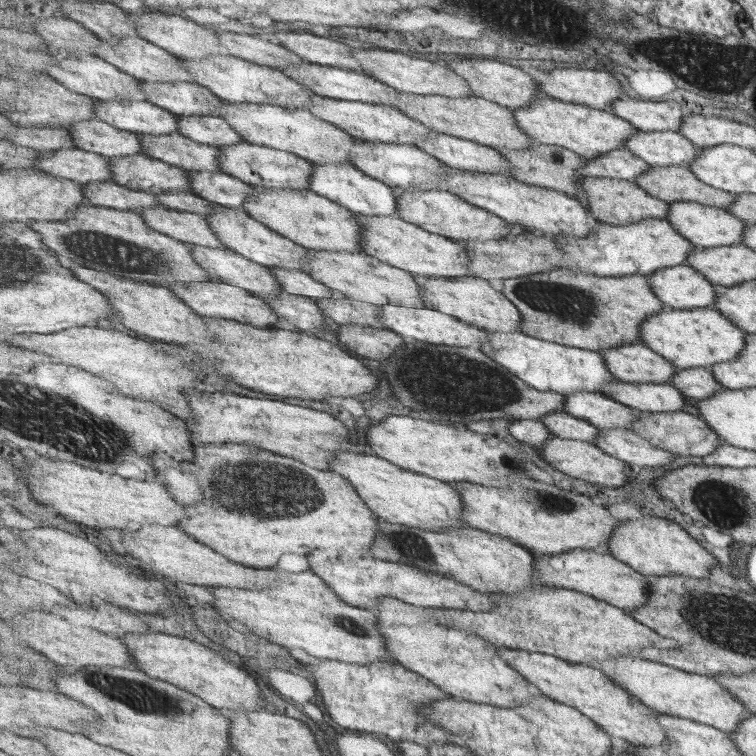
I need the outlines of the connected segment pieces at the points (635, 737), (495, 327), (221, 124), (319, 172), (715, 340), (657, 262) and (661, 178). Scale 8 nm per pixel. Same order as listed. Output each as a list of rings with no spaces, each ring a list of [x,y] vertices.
[[[498,647],[498,653],[510,662],[536,689],[554,701],[575,707],[594,720],[611,737],[628,741],[635,747],[657,747],[665,743],[655,712],[648,704],[636,699],[618,682],[592,665],[582,665],[549,654],[519,648]]]
[[[422,275],[415,277],[421,286],[419,290],[423,291],[423,302],[425,302],[426,307],[450,314],[462,322],[487,332],[511,333],[521,331],[522,314],[519,307],[515,306],[509,298],[505,298],[503,292],[495,290],[487,280],[475,276],[452,279]]]
[[[180,115],[179,124],[180,130],[178,131],[181,134],[201,144],[223,147],[246,142],[233,125],[221,116]]]
[[[313,162],[314,172],[310,189],[324,197],[338,202],[356,214],[367,216],[397,216],[399,210],[398,194],[386,182],[365,174],[353,164],[321,164]]]
[[[664,307],[658,313],[651,314],[639,332],[643,344],[679,369],[709,368],[719,362],[735,360],[746,345],[746,332],[739,330],[729,319],[723,318],[713,307],[691,310]]]
[[[644,218],[641,222],[623,226],[600,223],[594,232],[585,238],[571,236],[553,236],[553,238],[565,250],[567,266],[601,277],[627,275],[651,277],[652,273],[660,269],[682,265],[695,247],[669,222],[657,218]]]
[[[652,166],[635,182],[663,202],[697,202],[728,208],[736,196],[701,182],[687,166]]]

